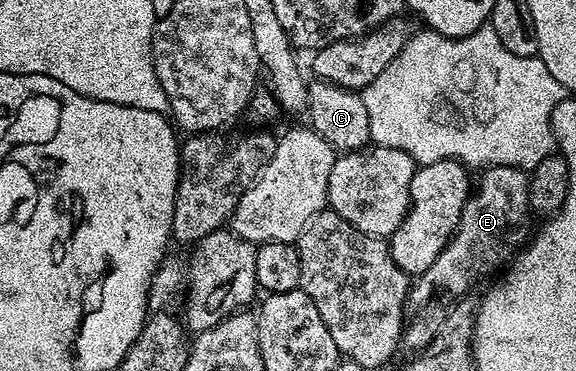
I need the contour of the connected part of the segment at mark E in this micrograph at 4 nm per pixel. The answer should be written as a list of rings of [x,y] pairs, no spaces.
[[[490,167],[481,175],[484,176],[480,183],[478,179],[469,195],[452,238],[444,246],[442,253],[438,253],[434,265],[430,265],[430,269],[426,269],[426,273],[411,284],[408,292],[409,304],[431,304],[435,291],[453,291],[454,296],[463,296],[469,290],[467,287],[479,275],[488,275],[496,270],[499,272],[529,238],[529,172],[522,171],[519,167]]]

